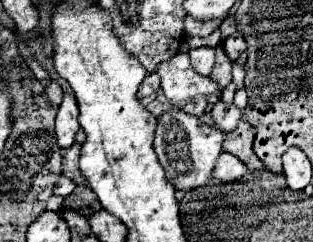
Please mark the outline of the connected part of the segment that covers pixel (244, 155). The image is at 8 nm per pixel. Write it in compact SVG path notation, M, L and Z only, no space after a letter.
M241 120L233 132L225 134L223 150L235 154L249 168L249 172L261 172L265 170L265 166L253 152L253 136L255 136L255 128L249 126L249 122Z

